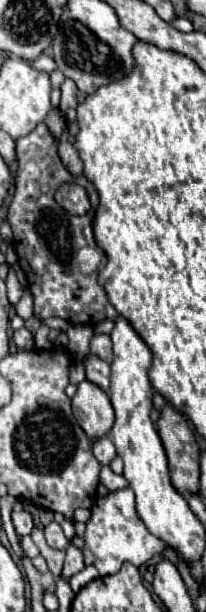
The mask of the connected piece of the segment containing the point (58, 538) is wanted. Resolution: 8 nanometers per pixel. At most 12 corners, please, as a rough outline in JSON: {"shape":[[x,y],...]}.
{"shape":[[56,521],[44,527],[46,541],[52,549],[64,551],[70,541]]}

